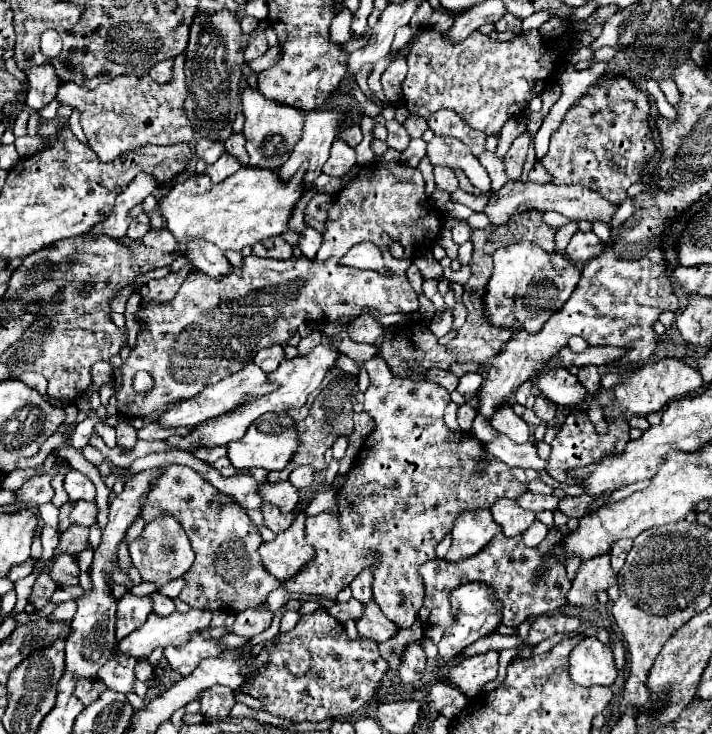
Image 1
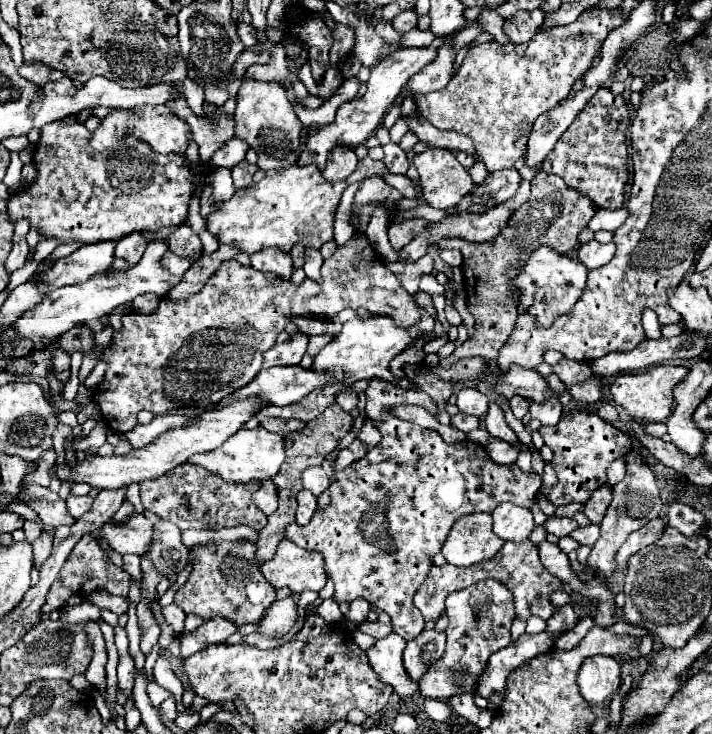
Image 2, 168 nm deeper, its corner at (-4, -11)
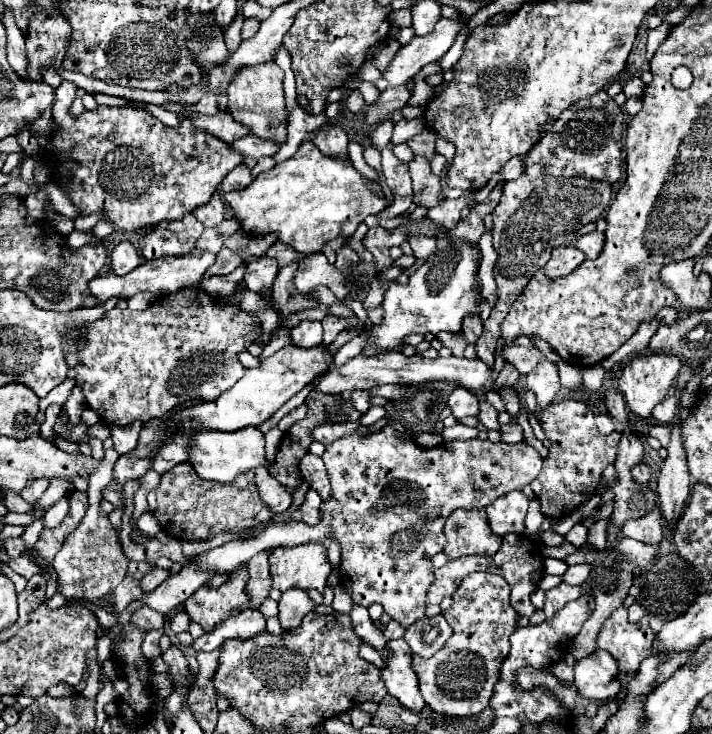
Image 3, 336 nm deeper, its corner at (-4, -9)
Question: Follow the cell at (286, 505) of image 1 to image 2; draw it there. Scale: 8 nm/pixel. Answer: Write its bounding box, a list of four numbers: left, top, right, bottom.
[296,490,316,526]

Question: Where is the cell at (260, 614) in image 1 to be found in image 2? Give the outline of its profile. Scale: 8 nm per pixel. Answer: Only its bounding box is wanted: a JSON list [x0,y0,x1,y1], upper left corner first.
[260,596,298,638]

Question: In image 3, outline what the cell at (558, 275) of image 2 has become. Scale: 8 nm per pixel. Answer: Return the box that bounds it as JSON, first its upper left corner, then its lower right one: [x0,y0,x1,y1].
[544,246,586,280]

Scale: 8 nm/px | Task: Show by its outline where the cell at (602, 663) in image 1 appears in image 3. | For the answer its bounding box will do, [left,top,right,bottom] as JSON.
[574,650,622,702]

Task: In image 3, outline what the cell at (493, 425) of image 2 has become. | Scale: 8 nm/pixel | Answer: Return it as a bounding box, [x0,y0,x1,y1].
[478,400,500,430]

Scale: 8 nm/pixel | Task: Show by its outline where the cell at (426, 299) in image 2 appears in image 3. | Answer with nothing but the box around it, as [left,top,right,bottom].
[348,236,480,350]

